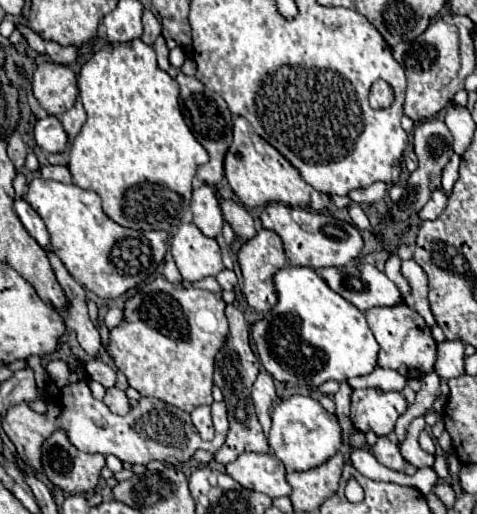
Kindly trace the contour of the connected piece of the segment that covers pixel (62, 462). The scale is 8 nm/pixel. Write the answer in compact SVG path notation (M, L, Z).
M62 430L54 432L42 446L42 468L48 476L48 480L54 486L58 486L64 494L94 492L104 466L106 466L106 458L102 454L86 454L86 452L74 450L74 446L68 442L68 438L66 438L66 434L62 434Z

